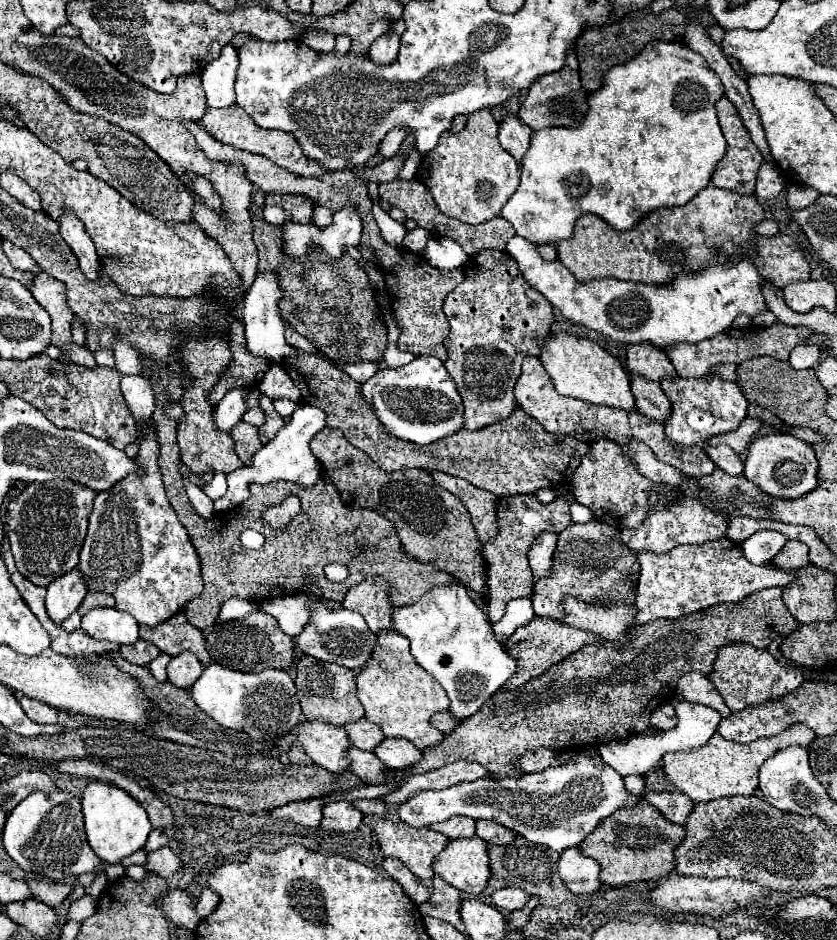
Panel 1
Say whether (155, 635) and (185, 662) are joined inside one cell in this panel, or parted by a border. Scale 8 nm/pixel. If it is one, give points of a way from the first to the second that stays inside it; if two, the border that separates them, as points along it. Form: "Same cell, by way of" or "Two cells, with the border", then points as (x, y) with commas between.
Two cells, with the border (171, 657), (178, 656), (181, 652), (193, 652), (199, 659), (199, 662), (206, 667)

